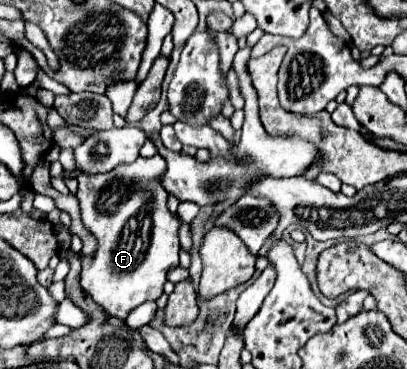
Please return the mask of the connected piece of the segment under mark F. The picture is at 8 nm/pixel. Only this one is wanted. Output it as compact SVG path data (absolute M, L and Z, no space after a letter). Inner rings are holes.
M53 144L45 159L51 163L59 158L65 171L77 173L81 219L99 241L95 257L81 269L81 287L107 313L125 319L137 305L155 301L163 293L169 267L179 265L179 223L167 209L167 191L157 179L167 171L167 163L161 155L139 157L109 173L89 175L77 169L71 149L61 149L61 155L59 151L60 147Z

